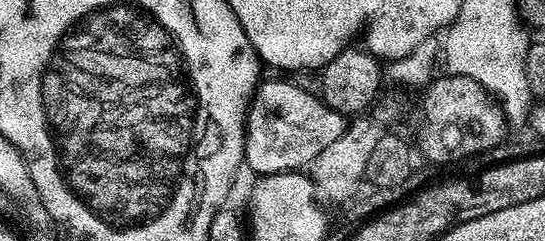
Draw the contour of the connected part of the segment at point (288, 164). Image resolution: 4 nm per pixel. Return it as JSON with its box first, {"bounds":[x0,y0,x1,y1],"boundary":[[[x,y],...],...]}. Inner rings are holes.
{"bounds":[247,79,346,176],"boundary":[[[283,79],[278,83],[263,80],[247,123],[247,170],[257,176],[288,171],[300,171],[311,166],[313,160],[338,140],[346,122],[333,114],[319,96]]]}

